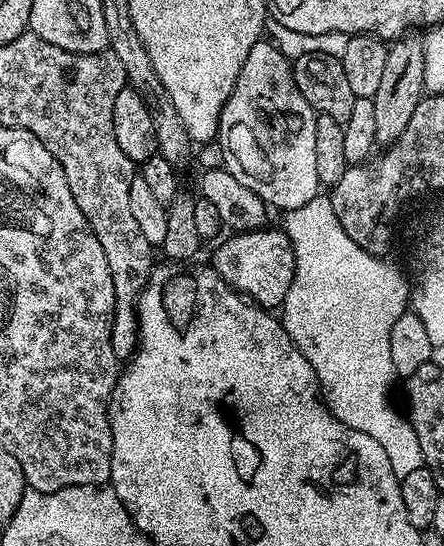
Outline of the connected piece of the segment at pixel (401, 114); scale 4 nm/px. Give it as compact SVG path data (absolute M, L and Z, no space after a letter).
M407 35L389 42L382 82L373 98L376 115L376 142L379 146L385 147L391 145L396 139L400 139L400 135L404 133L404 127L408 127L425 93L422 37Z

